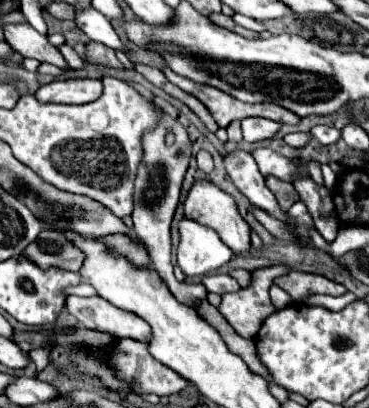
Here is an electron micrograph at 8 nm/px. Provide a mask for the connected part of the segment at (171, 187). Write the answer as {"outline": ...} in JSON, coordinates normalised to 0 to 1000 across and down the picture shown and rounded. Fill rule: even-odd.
{"outline":[[[442,279],[431,289],[431,304],[409,319],[398,319],[388,328],[388,392],[377,402],[371,431],[366,431],[366,471],[360,471],[360,564],[377,583],[377,593],[388,598],[388,608],[398,613],[404,632],[409,632],[409,652],[420,657],[420,667],[442,681],[442,691],[458,701],[463,721],[501,750],[534,760],[545,735],[561,725],[561,711],[550,706],[550,696],[523,696],[523,691],[485,691],[469,676],[469,647],[463,647],[463,539],[485,495],[485,471],[491,471],[491,446],[496,431],[507,422],[518,392],[518,343],[507,333],[507,324],[496,319],[496,309],[469,294],[463,284]],[[469,324],[474,348],[458,358],[447,353],[447,333]]]}

